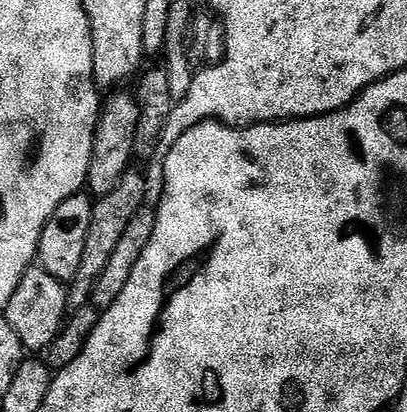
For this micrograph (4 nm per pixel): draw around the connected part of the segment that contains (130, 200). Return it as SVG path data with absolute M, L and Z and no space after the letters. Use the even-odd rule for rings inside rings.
M129 167L118 179L118 185L112 191L104 197L95 198L90 215L90 231L86 231L86 247L82 251L82 263L78 263L78 271L67 286L68 304L73 310L89 304L98 275L102 275L106 263L110 263L110 255L114 255L122 234L126 232L126 227L130 227L130 219L134 219L138 210L145 208L144 197L149 191L150 185L144 182L143 175L136 170L136 167Z

